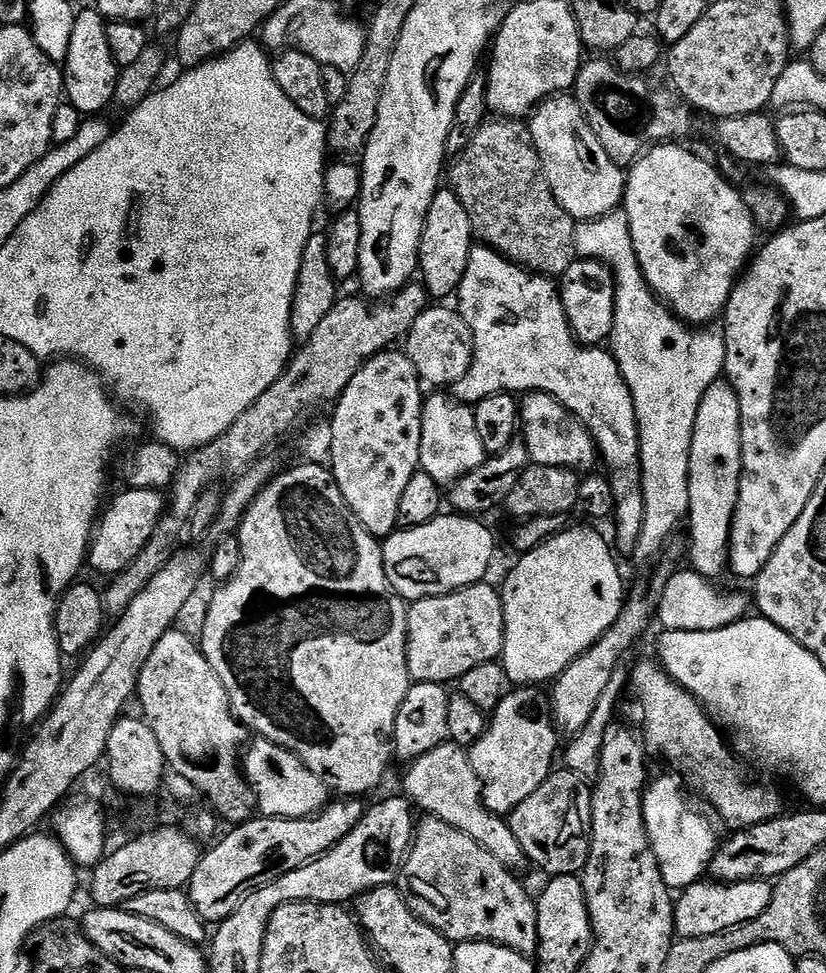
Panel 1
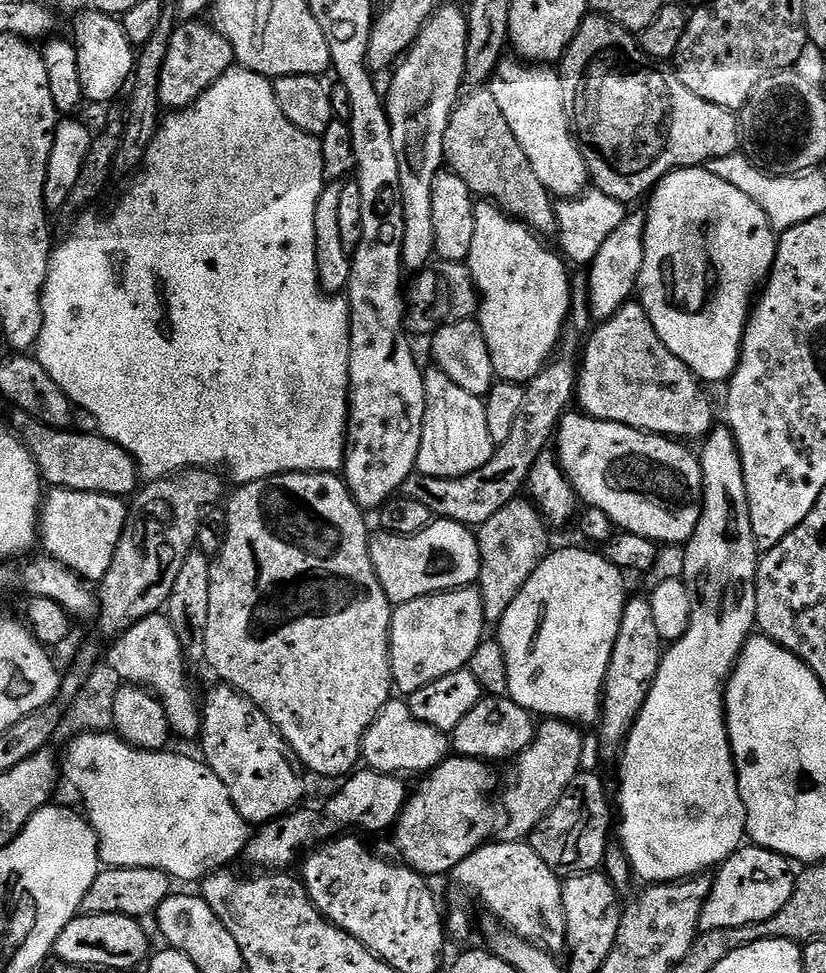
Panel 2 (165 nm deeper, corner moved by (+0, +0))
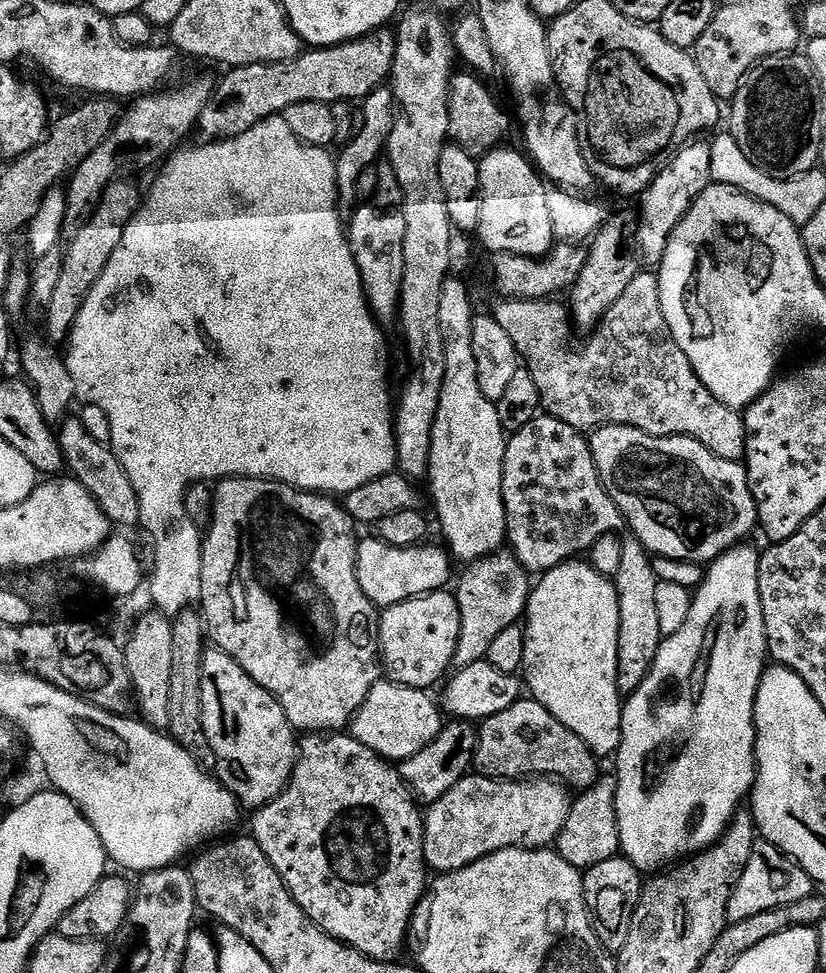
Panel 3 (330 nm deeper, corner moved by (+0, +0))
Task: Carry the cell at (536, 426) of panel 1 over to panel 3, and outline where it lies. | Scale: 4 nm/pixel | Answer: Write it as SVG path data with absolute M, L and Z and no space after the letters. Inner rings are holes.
M605 424L603 428L595 429L590 436L590 455L592 465L596 468L596 475L600 478L600 484L608 497L612 499L615 511L624 515L626 523L632 527L631 535L640 541L653 557L674 558L675 560L691 560L694 564L701 566L714 561L726 550L735 548L737 544L745 543L749 539L748 535L758 528L756 519L756 503L752 497L752 491L748 485L748 474L743 463L735 460L723 460L712 452L706 450L697 440L692 440L689 436L651 436L637 428L622 426L621 424Z

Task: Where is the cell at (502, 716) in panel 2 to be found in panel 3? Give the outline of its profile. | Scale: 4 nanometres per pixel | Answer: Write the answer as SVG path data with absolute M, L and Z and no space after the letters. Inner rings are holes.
M521 698L514 706L502 710L502 714L486 718L476 733L475 771L498 780L555 778L582 792L595 782L597 764L597 757L587 746L531 698Z

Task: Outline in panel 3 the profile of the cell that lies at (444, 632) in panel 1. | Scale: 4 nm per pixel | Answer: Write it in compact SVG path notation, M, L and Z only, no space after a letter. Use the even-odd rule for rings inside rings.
M451 591L430 592L385 608L378 616L378 660L383 675L406 688L431 689L431 684L439 685L445 679L453 665L459 637L460 611Z

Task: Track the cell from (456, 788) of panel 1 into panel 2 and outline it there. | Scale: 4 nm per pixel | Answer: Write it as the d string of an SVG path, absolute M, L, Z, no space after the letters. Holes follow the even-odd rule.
M393 698L388 701L374 718L374 722L364 735L364 751L362 760L371 771L400 776L404 772L420 772L427 774L437 768L450 755L449 733L439 732L434 726L426 726L426 722L418 722L408 713L407 703L403 699Z

